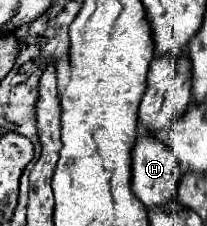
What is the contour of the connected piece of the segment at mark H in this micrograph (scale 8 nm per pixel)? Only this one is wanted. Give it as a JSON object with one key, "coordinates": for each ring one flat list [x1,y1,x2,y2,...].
{"coordinates":[[148,133,136,139,136,145,132,147,132,191,148,209,168,205,176,195,180,177,180,165,176,161,176,155,168,149,168,145,164,145,156,137,148,137]]}

